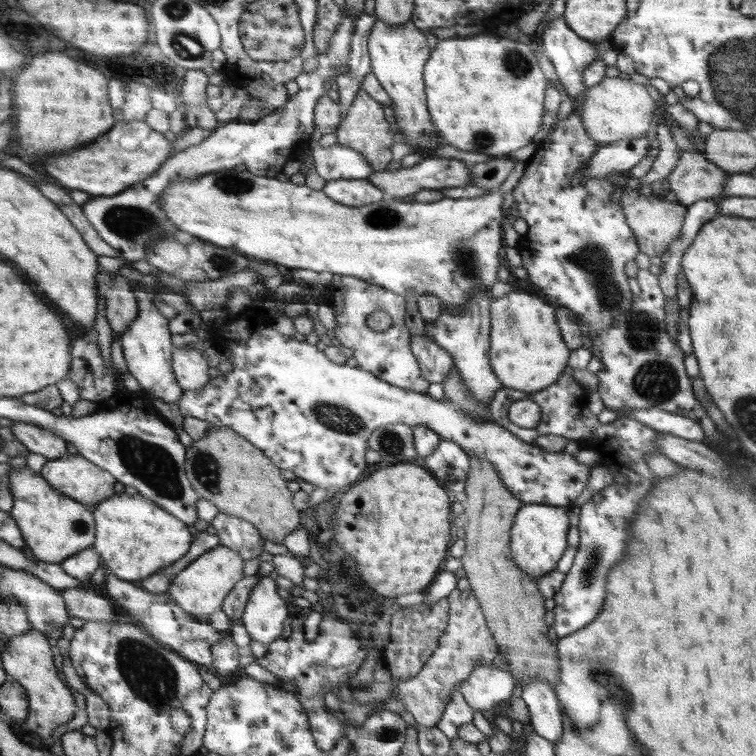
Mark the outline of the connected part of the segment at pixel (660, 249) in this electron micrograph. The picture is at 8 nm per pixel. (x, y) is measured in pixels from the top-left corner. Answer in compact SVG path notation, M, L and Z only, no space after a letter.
M625 188L620 204L632 230L635 231L636 238L639 241L640 252L647 254L650 258L653 256L661 257L662 253L672 245L672 241L680 237L683 232L684 219L687 213L687 205L680 202L670 202L664 197L651 195L644 196L641 192L632 192Z

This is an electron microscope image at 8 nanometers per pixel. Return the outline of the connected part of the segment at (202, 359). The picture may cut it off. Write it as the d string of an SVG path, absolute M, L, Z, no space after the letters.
M190 343L184 347L174 348L172 366L175 370L176 382L183 390L202 389L208 385L208 360L200 348Z

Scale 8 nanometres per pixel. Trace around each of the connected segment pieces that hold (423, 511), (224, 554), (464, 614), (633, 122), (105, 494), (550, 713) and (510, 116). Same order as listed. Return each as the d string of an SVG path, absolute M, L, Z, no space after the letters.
M396 464L374 472L370 478L360 482L360 486L353 485L345 491L335 512L336 520L330 523L330 528L336 531L334 541L352 554L370 588L391 599L424 590L444 562L448 542L452 540L450 498L436 478L416 464Z
M223 545L208 550L179 572L170 583L167 593L185 612L200 622L209 622L212 613L221 610L222 603L234 585L243 577L244 561L238 551Z
M457 588L447 596L447 599L449 620L438 648L416 676L400 681L390 693L390 698L402 700L406 711L414 716L419 725L425 727L435 727L450 702L450 694L454 690L459 690L478 666L492 663L494 656L498 654L498 645L492 637L490 628L486 626L482 603L476 598L476 594L472 590L462 591Z
M604 77L597 85L586 88L582 105L583 128L587 136L598 145L608 145L617 141L632 140L646 134L652 118L654 102L646 88L632 79Z
M68 453L54 461L48 460L42 474L57 490L86 506L96 505L120 490L110 471L80 454Z
M534 677L518 690L529 712L530 724L534 733L542 735L548 741L560 741L563 733L563 712L554 686L544 679Z
M480 34L480 36L464 36L463 38L448 38L448 40L440 40L434 49L431 49L431 57L427 61L426 69L423 71L423 80L426 83L427 108L431 114L432 123L436 124L438 134L442 137L444 144L454 146L466 152L480 152L489 156L509 155L522 146L530 144L540 132L540 122L542 122L542 102L544 102L544 94L547 94L548 82L538 66L536 60L536 52L531 45L510 40L510 38L502 38L497 34L488 36L488 34Z

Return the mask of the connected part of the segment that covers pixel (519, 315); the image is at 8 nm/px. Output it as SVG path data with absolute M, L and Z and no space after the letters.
M512 291L491 303L491 366L504 387L536 393L567 371L571 349L556 322L556 307L530 293Z

